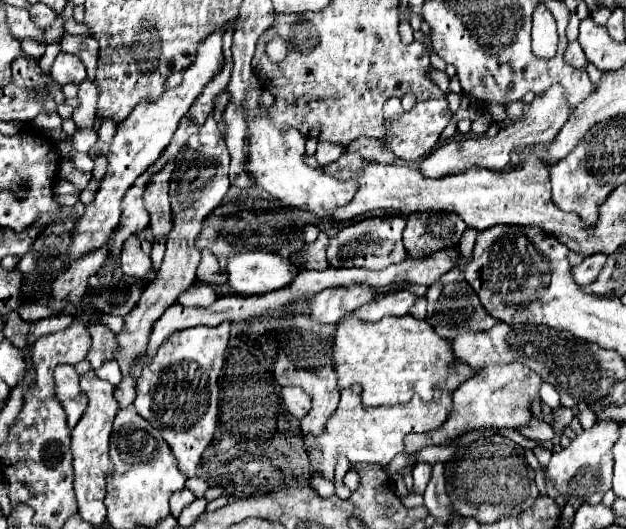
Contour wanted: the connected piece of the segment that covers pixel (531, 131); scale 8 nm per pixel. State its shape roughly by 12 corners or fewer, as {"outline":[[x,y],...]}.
{"outline":[[553,84],[497,136],[445,142],[421,160],[427,178],[481,166],[501,170],[511,150],[547,144],[569,118]]}

